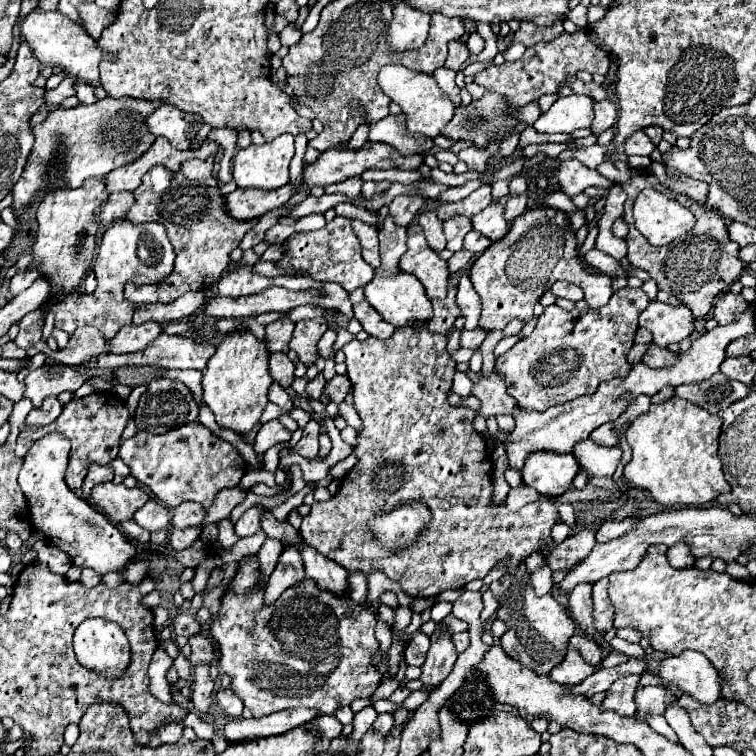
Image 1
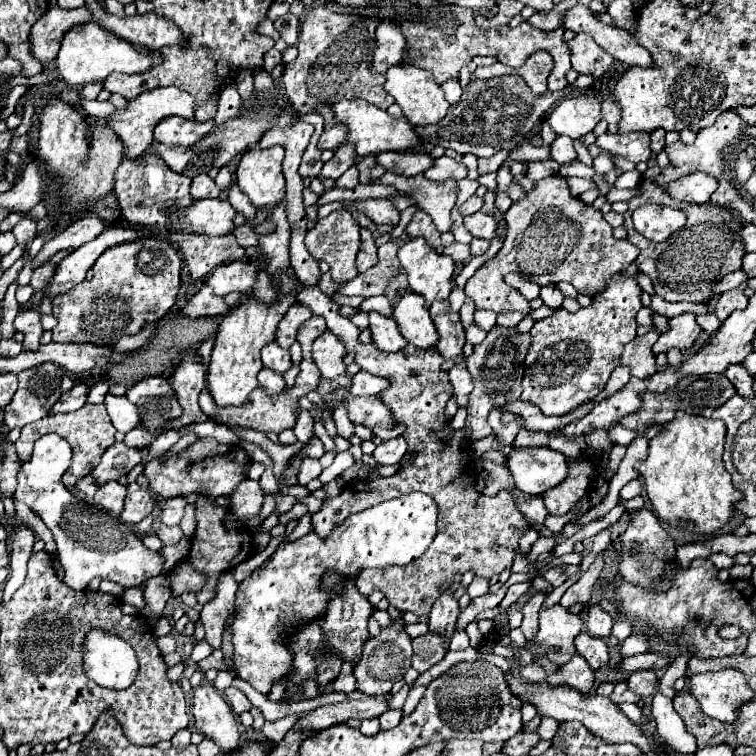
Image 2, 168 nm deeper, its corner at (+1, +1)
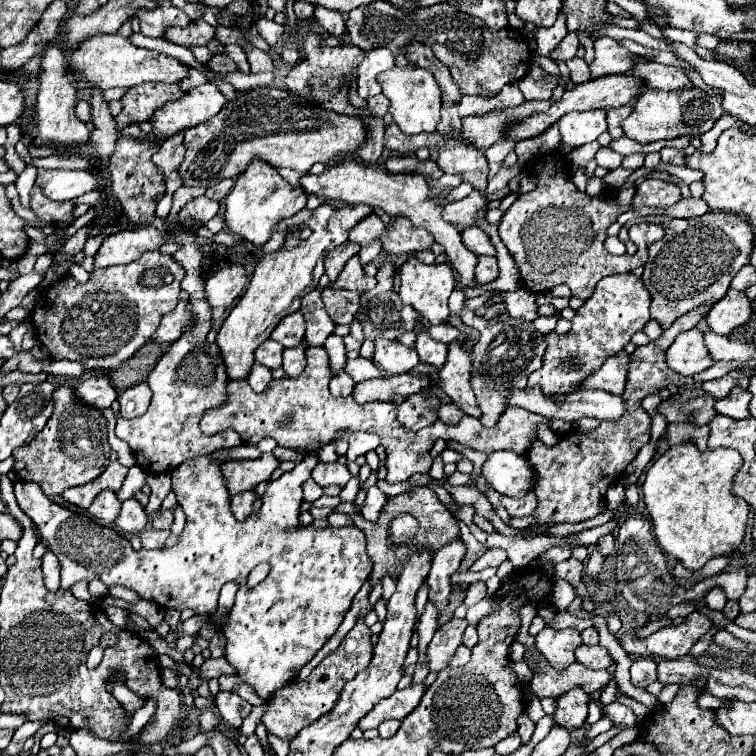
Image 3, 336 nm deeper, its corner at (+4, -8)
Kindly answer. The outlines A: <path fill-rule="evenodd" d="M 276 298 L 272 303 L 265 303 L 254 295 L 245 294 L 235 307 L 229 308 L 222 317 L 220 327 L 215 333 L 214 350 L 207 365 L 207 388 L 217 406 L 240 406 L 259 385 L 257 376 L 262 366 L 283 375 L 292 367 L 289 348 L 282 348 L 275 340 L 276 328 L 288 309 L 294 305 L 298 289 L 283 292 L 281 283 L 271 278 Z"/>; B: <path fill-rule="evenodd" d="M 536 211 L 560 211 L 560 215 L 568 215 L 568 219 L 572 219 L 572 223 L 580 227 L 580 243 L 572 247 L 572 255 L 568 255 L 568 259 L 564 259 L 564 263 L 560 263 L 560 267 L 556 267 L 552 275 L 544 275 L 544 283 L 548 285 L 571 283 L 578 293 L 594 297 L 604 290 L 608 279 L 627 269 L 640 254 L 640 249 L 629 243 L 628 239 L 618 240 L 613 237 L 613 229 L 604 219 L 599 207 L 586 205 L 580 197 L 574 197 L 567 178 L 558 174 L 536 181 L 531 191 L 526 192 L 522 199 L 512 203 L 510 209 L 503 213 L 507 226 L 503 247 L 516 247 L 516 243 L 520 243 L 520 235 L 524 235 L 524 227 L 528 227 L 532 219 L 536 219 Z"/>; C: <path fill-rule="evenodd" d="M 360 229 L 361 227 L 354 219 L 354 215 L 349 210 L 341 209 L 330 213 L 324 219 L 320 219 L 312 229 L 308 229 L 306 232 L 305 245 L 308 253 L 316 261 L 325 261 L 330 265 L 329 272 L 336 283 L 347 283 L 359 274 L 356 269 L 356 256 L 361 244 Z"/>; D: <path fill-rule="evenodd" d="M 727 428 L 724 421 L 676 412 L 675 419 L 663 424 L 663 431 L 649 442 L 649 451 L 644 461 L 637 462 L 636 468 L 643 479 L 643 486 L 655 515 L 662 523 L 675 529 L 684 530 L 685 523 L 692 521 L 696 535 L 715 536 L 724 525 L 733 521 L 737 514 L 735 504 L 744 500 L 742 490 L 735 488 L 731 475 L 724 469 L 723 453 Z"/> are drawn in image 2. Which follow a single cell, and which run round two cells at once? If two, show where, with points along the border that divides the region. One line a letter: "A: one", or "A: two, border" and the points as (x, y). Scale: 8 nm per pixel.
A: two, border (274, 340), (271, 340), (260, 351), (263, 365)
B: one
C: one
D: one

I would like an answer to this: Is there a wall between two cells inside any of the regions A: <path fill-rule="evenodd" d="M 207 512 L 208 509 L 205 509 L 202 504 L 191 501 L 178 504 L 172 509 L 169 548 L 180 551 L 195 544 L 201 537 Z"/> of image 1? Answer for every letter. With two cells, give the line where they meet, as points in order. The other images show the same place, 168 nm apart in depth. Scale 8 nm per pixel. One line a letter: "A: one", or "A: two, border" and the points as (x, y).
A: two, border (201, 527), (193, 525), (171, 528)

